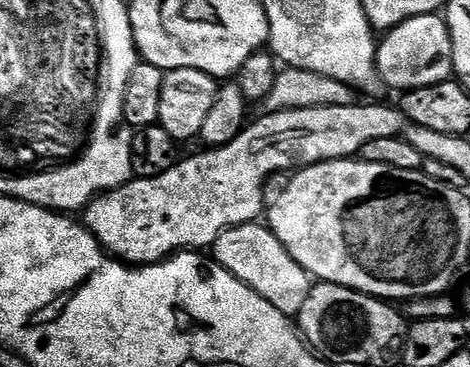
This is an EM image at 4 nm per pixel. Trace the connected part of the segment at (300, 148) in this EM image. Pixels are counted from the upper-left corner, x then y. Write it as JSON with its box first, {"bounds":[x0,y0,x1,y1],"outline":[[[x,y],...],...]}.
{"bounds":[80,103,407,267],"outline":[[[351,103],[349,105],[321,105],[320,107],[308,107],[307,109],[280,109],[277,111],[267,112],[267,117],[262,117],[259,121],[251,120],[249,124],[243,128],[241,133],[236,135],[236,139],[232,139],[227,145],[207,148],[206,153],[198,153],[195,157],[190,157],[187,161],[179,160],[168,171],[164,171],[155,177],[139,177],[132,179],[126,185],[121,185],[118,189],[110,189],[107,193],[100,193],[97,197],[91,200],[90,204],[84,209],[80,220],[90,234],[102,244],[103,249],[110,254],[111,257],[131,266],[141,267],[144,265],[154,265],[158,261],[164,261],[167,257],[179,251],[202,251],[213,246],[214,241],[226,229],[230,229],[233,225],[249,225],[257,222],[258,217],[263,216],[264,201],[262,205],[262,188],[266,185],[266,180],[273,175],[277,169],[290,169],[301,167],[305,164],[314,164],[317,161],[333,161],[337,159],[346,159],[351,155],[357,154],[361,150],[362,145],[368,139],[384,139],[385,137],[397,137],[400,130],[403,130],[407,125],[407,119],[402,114],[401,108],[390,105],[378,105],[382,103],[366,103],[370,105],[357,105]]]}

